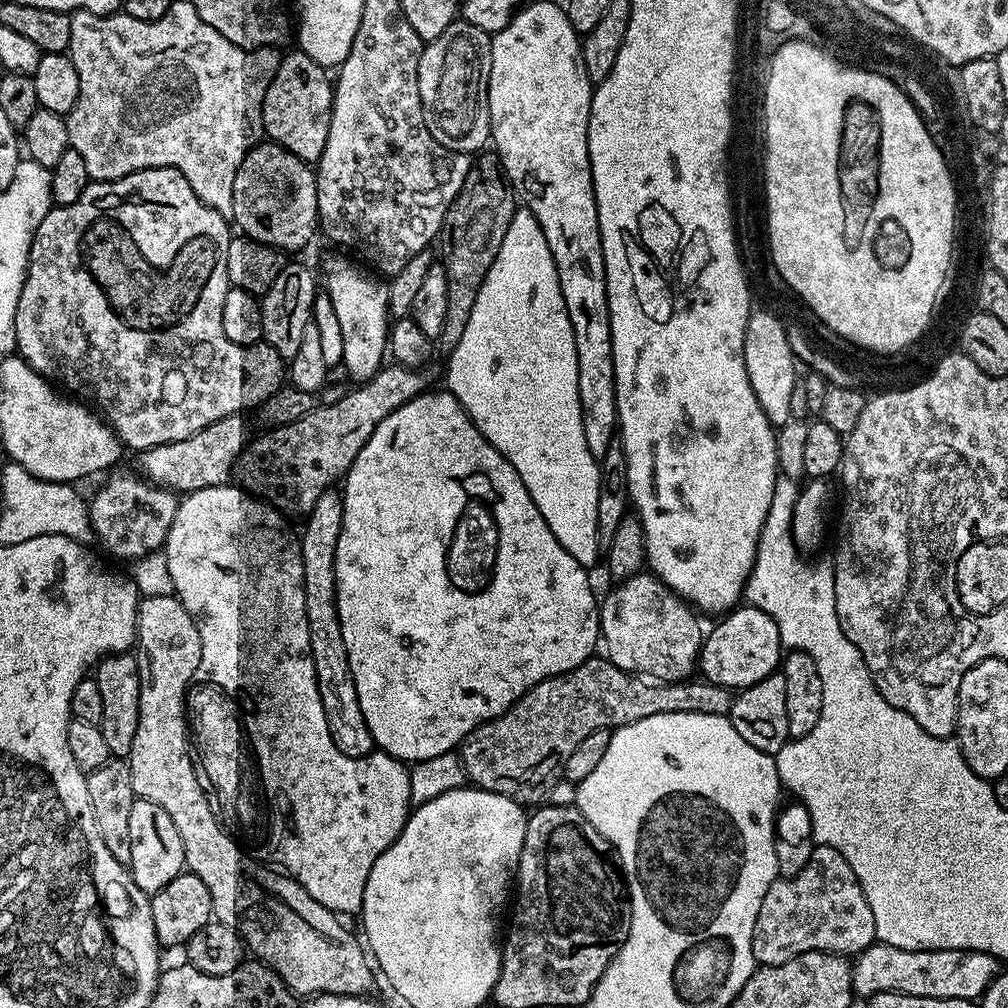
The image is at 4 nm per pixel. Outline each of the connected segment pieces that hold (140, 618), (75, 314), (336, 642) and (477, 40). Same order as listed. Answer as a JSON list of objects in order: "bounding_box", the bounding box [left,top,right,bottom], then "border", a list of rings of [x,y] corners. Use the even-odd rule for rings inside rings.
[{"bounding_box":[126,595,373,998],"border":[[[175,595],[163,596],[162,598],[150,598],[146,596],[141,599],[138,610],[136,611],[136,642],[134,645],[134,655],[138,662],[138,674],[140,675],[140,701],[138,702],[138,710],[140,713],[138,714],[138,732],[134,734],[134,746],[130,746],[130,754],[126,758],[130,766],[132,789],[137,798],[154,802],[154,806],[162,806],[162,810],[166,810],[166,814],[170,814],[170,818],[174,822],[174,827],[178,829],[178,838],[182,838],[182,850],[184,851],[184,862],[187,871],[194,873],[198,878],[202,878],[206,890],[210,890],[213,917],[215,917],[219,923],[230,926],[233,930],[239,932],[240,938],[244,941],[247,951],[251,953],[251,955],[253,952],[253,954],[256,955],[253,957],[255,957],[257,961],[267,964],[272,971],[282,977],[282,979],[284,979],[284,985],[286,985],[293,994],[299,994],[301,997],[308,998],[313,994],[322,992],[326,994],[338,994],[339,996],[364,996],[365,994],[371,993],[368,991],[372,988],[373,965],[366,955],[365,945],[361,943],[361,941],[361,945],[356,941],[355,934],[340,921],[343,919],[341,919],[337,913],[330,911],[326,906],[314,902],[314,898],[310,898],[310,894],[306,894],[306,890],[300,883],[293,880],[291,876],[264,862],[252,859],[252,857],[247,855],[244,849],[240,847],[239,843],[237,843],[225,829],[220,827],[216,817],[212,815],[210,802],[198,782],[196,768],[192,765],[190,759],[190,729],[186,719],[188,683],[192,680],[194,670],[198,670],[198,662],[202,658],[202,642],[200,641],[195,618],[189,614],[186,606],[182,606],[182,602],[177,600]]]},{"bounding_box":[14,168,286,450],"border":[[[147,168],[146,170],[138,170],[134,174],[126,174],[117,180],[97,180],[89,183],[88,189],[84,191],[82,198],[78,198],[78,202],[52,207],[46,214],[46,218],[42,218],[42,222],[34,234],[32,245],[30,246],[26,280],[22,282],[22,294],[18,297],[18,310],[14,314],[14,334],[18,334],[16,352],[45,380],[55,382],[57,385],[65,384],[69,388],[69,390],[67,389],[69,393],[77,392],[77,394],[72,393],[77,397],[92,396],[93,402],[91,401],[91,403],[102,413],[103,419],[111,426],[125,449],[136,448],[135,450],[143,450],[145,448],[169,444],[170,442],[178,442],[182,438],[190,438],[190,434],[198,434],[198,430],[210,426],[210,422],[218,422],[218,418],[247,413],[247,408],[252,408],[252,410],[259,409],[264,400],[270,398],[270,394],[274,394],[281,388],[283,380],[280,379],[283,376],[285,379],[286,364],[267,342],[259,344],[235,344],[230,342],[230,338],[226,338],[226,334],[222,330],[222,302],[230,287],[228,283],[228,271],[226,270],[226,250],[233,238],[233,233],[231,231],[228,232],[228,224],[229,221],[225,216],[218,214],[218,210],[206,206],[206,202],[202,202],[198,198],[198,194],[194,194],[194,190],[190,190],[190,182],[186,182],[184,175],[176,168]]]},{"bounding_box":[298,490,374,758],"border":[[[329,490],[314,502],[303,521],[304,533],[299,533],[298,543],[302,554],[302,578],[306,598],[306,622],[310,650],[314,662],[314,674],[318,682],[318,694],[322,698],[322,710],[326,710],[326,722],[334,746],[350,758],[368,756],[374,750],[370,726],[362,718],[362,706],[358,706],[358,690],[350,674],[350,662],[346,658],[346,642],[342,642],[342,626],[338,622],[336,605],[336,575],[334,554],[338,550],[338,534],[342,530],[344,497],[339,491]]]},{"bounding_box":[414,18,492,154],"border":[[[457,18],[452,21],[438,38],[427,41],[420,60],[414,66],[418,74],[418,94],[422,94],[422,110],[434,142],[442,142],[451,152],[476,154],[489,143],[492,134],[490,110],[488,109],[488,83],[492,65],[492,36],[486,30],[471,25],[470,22]]]}]

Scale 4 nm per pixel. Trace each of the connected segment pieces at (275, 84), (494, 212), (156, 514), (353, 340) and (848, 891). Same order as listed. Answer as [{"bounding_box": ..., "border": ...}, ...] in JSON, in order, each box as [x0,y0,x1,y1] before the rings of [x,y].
[{"bounding_box":[264,50,333,162],"border":[[[293,50],[289,56],[280,56],[274,78],[264,95],[264,126],[267,139],[285,148],[305,162],[319,161],[330,134],[332,117],[333,81],[329,73],[314,58],[304,52]]]},{"bounding_box":[439,150,518,350],"border":[[[492,150],[477,155],[472,161],[470,174],[466,174],[466,182],[462,182],[462,190],[448,207],[448,213],[444,219],[446,236],[448,232],[448,253],[442,257],[446,270],[446,326],[442,326],[439,347],[451,350],[458,346],[462,338],[462,330],[466,330],[466,322],[470,322],[470,310],[474,310],[474,302],[478,298],[482,282],[486,274],[490,274],[490,266],[494,266],[498,246],[502,246],[502,238],[506,238],[506,230],[510,230],[510,222],[514,218],[517,207],[518,197],[512,188],[512,183],[508,181],[507,174],[504,173],[499,156]]]},{"bounding_box":[88,470,180,562],"border":[[[112,470],[103,477],[104,485],[93,494],[92,500],[90,496],[90,503],[88,504],[88,517],[92,520],[92,530],[95,536],[95,539],[100,540],[100,544],[109,552],[112,556],[117,556],[120,560],[128,560],[127,562],[138,562],[146,554],[151,552],[161,551],[168,537],[168,531],[170,530],[170,522],[174,522],[174,514],[178,510],[180,505],[180,500],[178,499],[177,493],[173,492],[170,488],[159,488],[157,484],[153,484],[150,480],[145,480],[143,476],[140,475],[139,471],[132,470],[132,472],[116,472],[120,470]]]},{"bounding_box":[323,256,390,368],"border":[[[328,256],[324,260],[323,289],[332,299],[334,310],[338,314],[338,322],[342,326],[342,342],[344,343],[343,367],[360,368],[364,364],[364,344],[388,343],[390,317],[388,315],[388,289],[383,279],[375,275],[367,276],[355,259],[347,260],[344,256]]]},{"bounding_box":[752,844,875,966],"border":[[[816,844],[810,854],[810,862],[806,862],[798,874],[778,878],[770,890],[766,890],[766,898],[762,898],[762,910],[758,910],[758,922],[754,922],[752,949],[757,965],[775,966],[790,962],[798,954],[807,952],[837,952],[840,956],[852,958],[875,943],[874,910],[870,910],[870,902],[866,902],[866,894],[862,894],[862,886],[850,862],[846,862],[838,850]]]}]

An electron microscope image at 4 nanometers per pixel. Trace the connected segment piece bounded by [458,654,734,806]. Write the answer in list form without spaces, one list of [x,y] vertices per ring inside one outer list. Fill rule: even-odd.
[[[593,655],[574,670],[546,678],[534,685],[521,700],[513,704],[501,716],[480,724],[459,745],[458,755],[463,764],[464,775],[475,787],[502,794],[521,806],[536,806],[547,797],[548,792],[562,779],[564,763],[582,738],[590,738],[594,730],[615,730],[630,726],[642,718],[654,714],[718,714],[727,716],[732,708],[733,689],[711,684],[703,678],[689,678],[661,682],[643,674],[627,672],[614,666],[603,655]]]

